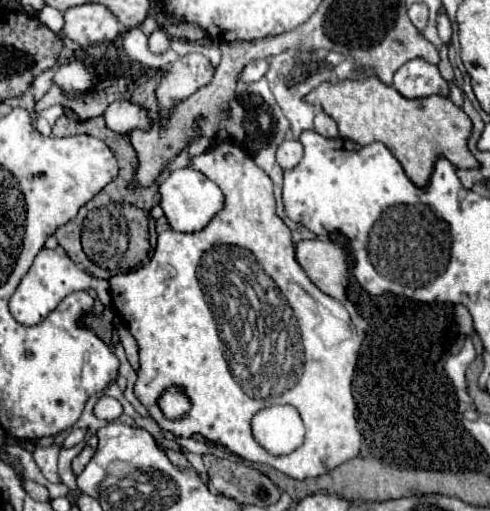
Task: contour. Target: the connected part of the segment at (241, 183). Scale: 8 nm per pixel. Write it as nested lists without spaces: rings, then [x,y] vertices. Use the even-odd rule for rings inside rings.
[[[218,141],[216,147],[208,149],[204,155],[190,159],[190,167],[220,185],[226,195],[224,209],[198,233],[160,233],[156,251],[146,265],[110,279],[112,305],[140,345],[140,371],[134,387],[136,397],[152,419],[176,437],[192,437],[198,433],[210,443],[224,445],[246,461],[266,463],[298,481],[330,473],[330,469],[354,459],[362,447],[362,435],[356,427],[356,403],[352,397],[352,377],[362,341],[356,337],[344,305],[324,295],[296,261],[292,233],[276,215],[272,181],[252,157],[234,143]],[[248,253],[256,261],[256,269],[246,265]],[[168,387],[182,387],[192,403],[190,411],[180,419],[164,417],[158,407],[158,399]],[[286,403],[294,405],[302,415],[306,439],[302,447],[288,457],[274,457],[254,441],[250,419],[264,407]]]

